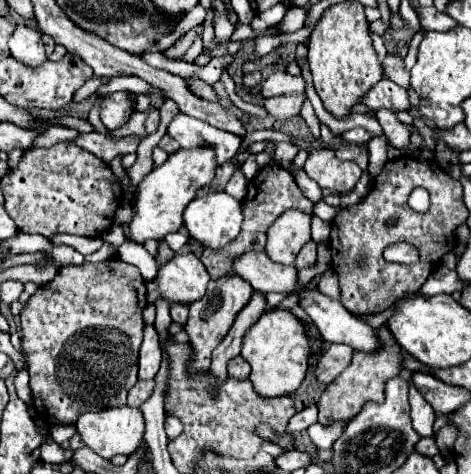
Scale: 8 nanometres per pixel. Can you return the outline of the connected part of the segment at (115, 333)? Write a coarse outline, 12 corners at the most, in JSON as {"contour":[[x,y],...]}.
{"contour":[[68,264],[20,314],[34,408],[74,424],[138,380],[146,280]]}

